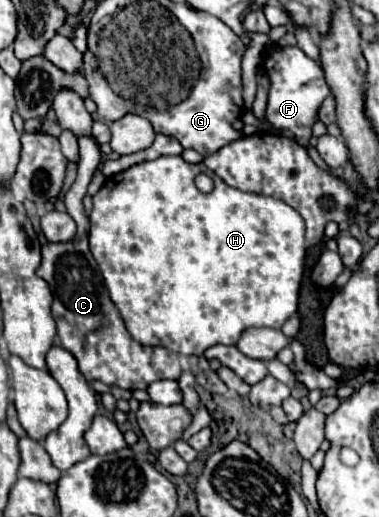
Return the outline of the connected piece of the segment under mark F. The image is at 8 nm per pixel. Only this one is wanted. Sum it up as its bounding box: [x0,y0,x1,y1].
[262,46,330,146]

